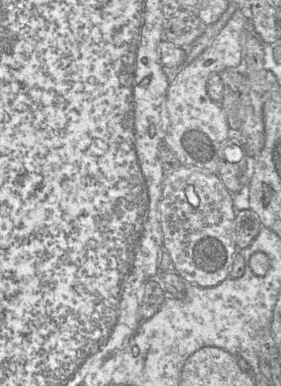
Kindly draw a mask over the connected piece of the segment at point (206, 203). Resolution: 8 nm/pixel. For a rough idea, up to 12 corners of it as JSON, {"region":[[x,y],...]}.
{"region":[[165,172],[163,249],[186,284],[229,277],[234,195],[217,173]]}

